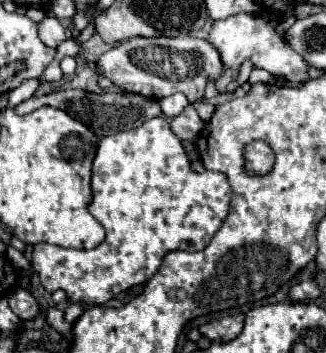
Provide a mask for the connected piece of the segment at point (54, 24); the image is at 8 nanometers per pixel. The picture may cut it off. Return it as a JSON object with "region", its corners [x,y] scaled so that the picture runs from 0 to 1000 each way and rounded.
{"region":[[[135,48],[135,59],[117,71],[117,99],[135,127],[178,133],[190,116],[202,116],[202,82],[172,48]]]}

